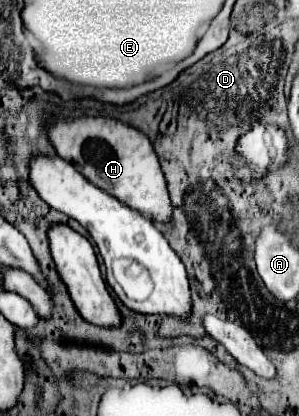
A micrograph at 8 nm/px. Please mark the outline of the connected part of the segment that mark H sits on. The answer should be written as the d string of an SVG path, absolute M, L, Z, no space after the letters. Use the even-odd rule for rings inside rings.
M51 116L47 136L57 156L71 162L91 184L107 190L107 194L149 216L153 222L167 224L173 220L165 176L161 172L153 144L143 132L115 118L81 116L61 120Z

